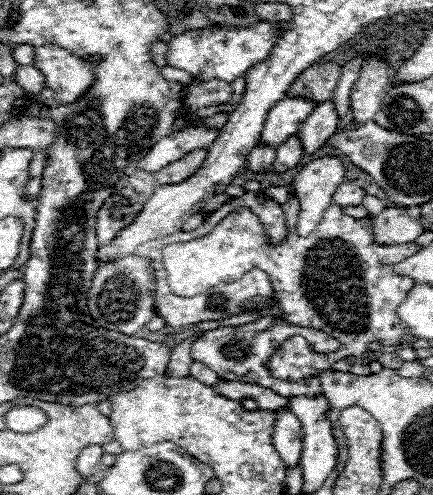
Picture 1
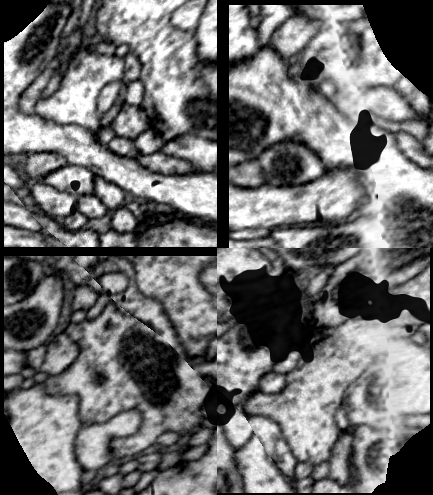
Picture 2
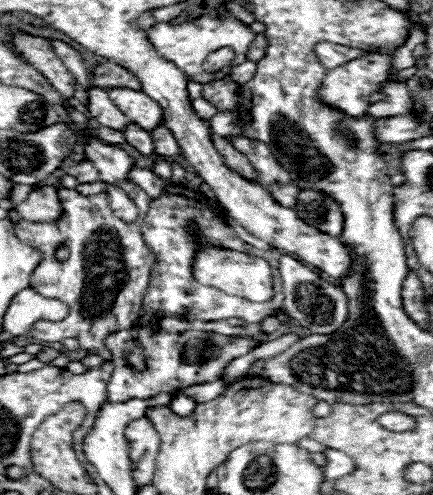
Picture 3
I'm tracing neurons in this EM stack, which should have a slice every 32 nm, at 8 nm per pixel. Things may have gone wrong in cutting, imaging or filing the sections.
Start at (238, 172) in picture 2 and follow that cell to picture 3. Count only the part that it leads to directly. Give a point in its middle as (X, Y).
(285, 194)

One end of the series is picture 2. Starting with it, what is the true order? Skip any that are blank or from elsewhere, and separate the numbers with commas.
2, 3, 1

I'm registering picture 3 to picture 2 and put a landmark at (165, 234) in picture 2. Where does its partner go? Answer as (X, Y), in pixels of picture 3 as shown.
(192, 210)

